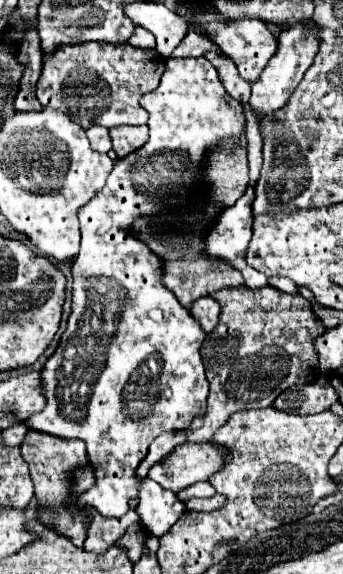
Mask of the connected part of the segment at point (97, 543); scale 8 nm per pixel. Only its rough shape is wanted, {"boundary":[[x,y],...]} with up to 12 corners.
{"boundary":[[138,499],[121,518],[91,510],[87,552],[103,554],[125,530],[139,522]]}

